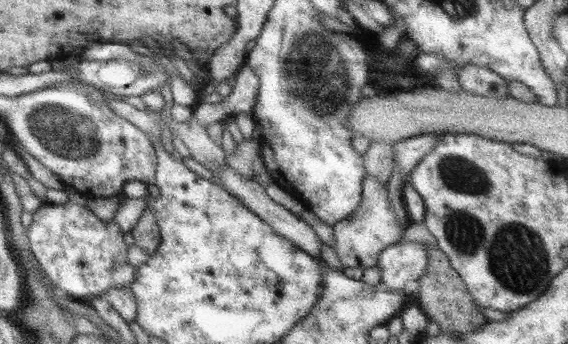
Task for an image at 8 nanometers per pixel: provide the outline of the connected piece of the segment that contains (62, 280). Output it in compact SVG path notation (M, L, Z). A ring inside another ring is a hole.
M69 200L68 203L60 206L45 203L37 209L33 214L33 223L27 236L31 243L31 251L49 281L60 293L67 293L77 300L85 296L100 295L103 297L111 288L129 287L137 277L137 270L127 260L127 251L130 246L123 240L125 233L121 227L117 226L113 220L103 222L90 209L74 204L73 201Z

